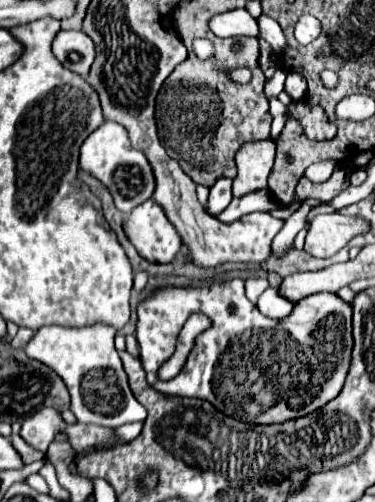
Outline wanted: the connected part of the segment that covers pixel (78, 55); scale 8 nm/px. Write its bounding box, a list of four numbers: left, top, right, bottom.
[52,31,94,77]

